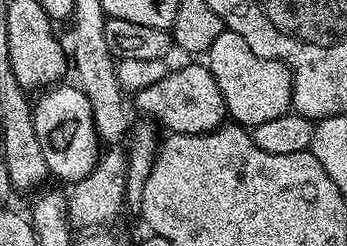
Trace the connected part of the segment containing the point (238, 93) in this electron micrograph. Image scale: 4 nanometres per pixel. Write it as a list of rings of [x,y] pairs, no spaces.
[[[224,30],[217,34],[217,42],[209,46],[205,65],[216,80],[217,88],[224,98],[227,116],[234,123],[250,130],[292,111],[291,72],[280,60],[261,58],[245,43],[245,38],[236,32]]]

